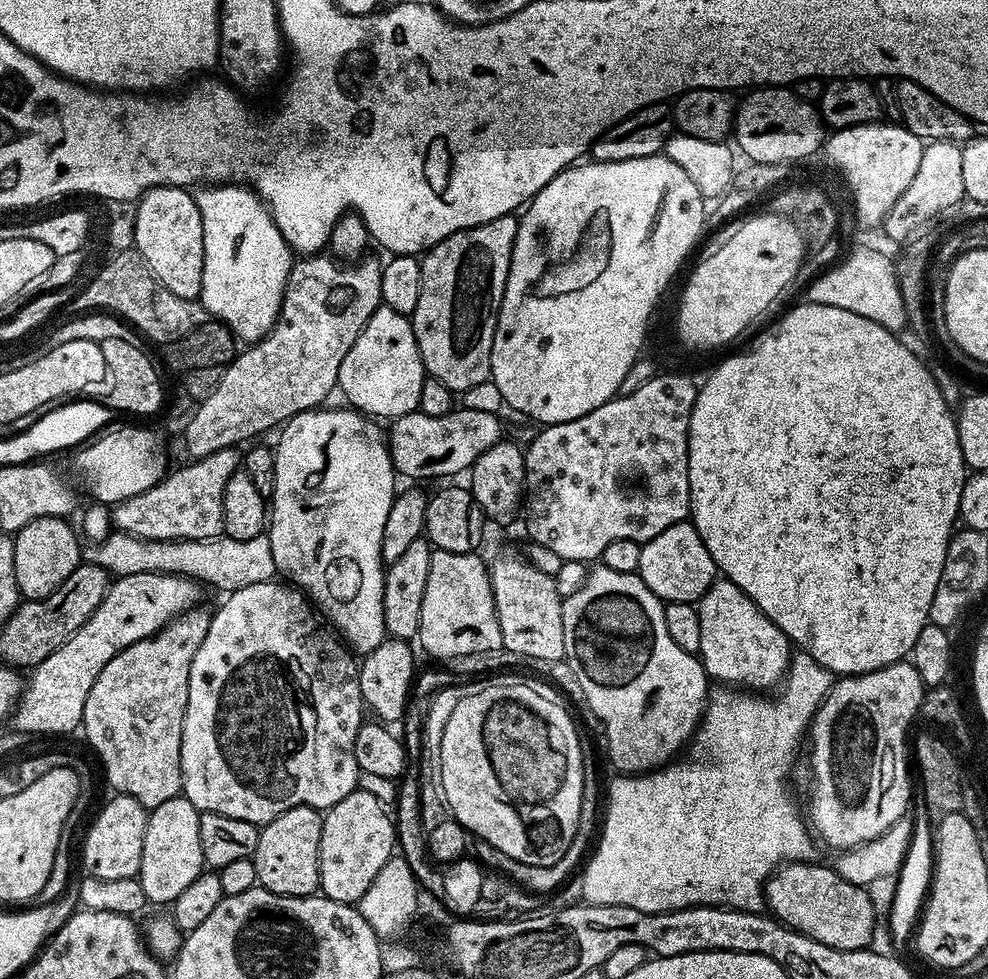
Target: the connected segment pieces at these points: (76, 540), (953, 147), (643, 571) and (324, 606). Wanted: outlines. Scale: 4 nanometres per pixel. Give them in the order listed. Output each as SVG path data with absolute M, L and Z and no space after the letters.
M62 516L38 518L14 536L14 573L17 574L19 595L30 600L41 600L50 593L82 562L80 556L81 537L77 529L68 525L69 521Z
M933 140L925 143L922 162L914 174L914 179L910 181L910 186L906 186L902 198L898 198L898 202L890 206L890 214L886 214L882 232L885 232L896 246L903 245L914 229L926 222L926 218L938 214L938 210L943 210L964 197L961 145L954 140Z
M691 522L675 524L662 530L662 534L643 541L640 545L638 574L651 592L669 604L674 602L696 604L718 579L714 558L710 558L710 550L706 550L706 542L702 542L698 530Z
M348 406L328 407L299 412L279 429L280 441L274 444L276 473L270 497L266 548L274 554L277 573L303 592L326 620L328 615L327 623L339 633L343 643L353 653L366 654L388 636L382 614L386 571L382 558L382 530L398 491L398 473L392 464L385 429L380 429L375 419Z

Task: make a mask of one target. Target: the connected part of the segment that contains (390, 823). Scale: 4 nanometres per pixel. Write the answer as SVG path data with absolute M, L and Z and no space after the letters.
M361 790L346 794L346 798L327 809L323 817L319 891L334 902L359 905L362 894L370 890L370 882L374 882L378 870L386 866L397 847L393 817L382 801Z

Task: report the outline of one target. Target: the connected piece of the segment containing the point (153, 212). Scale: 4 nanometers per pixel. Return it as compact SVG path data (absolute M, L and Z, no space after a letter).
M170 184L145 192L135 201L137 221L134 222L133 238L136 251L142 254L158 282L166 286L168 294L199 300L204 265L204 231L196 196L190 193L188 188L173 188Z

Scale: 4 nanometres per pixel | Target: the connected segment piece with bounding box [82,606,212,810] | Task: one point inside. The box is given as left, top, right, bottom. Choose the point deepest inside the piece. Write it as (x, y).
(133, 717)

